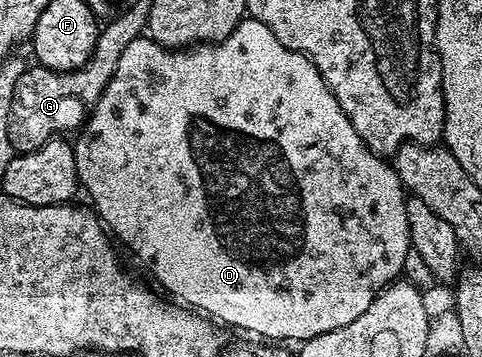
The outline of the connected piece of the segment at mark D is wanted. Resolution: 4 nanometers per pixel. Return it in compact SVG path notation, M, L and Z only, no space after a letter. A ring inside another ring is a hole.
M246 17L223 41L203 43L184 49L164 47L148 37L131 41L131 45L127 45L127 49L123 49L123 53L119 57L119 65L115 65L115 73L111 77L107 89L103 89L99 101L93 106L93 110L89 112L79 134L81 136L75 139L73 143L77 181L83 191L89 194L90 201L88 200L88 202L101 222L118 240L121 238L149 266L150 273L174 295L170 295L174 300L180 301L190 309L196 309L198 312L204 313L208 318L224 325L226 328L238 327L241 331L250 331L253 335L262 335L265 338L262 340L265 341L285 341L281 339L304 341L311 337L319 337L319 333L331 333L331 329L343 329L343 325L351 325L351 321L355 321L355 317L359 317L370 307L371 301L375 301L375 297L380 291L394 282L403 272L404 259L407 257L411 244L409 241L409 226L407 225L407 209L405 208L407 192L397 175L396 169L393 168L392 162L386 161L382 156L373 152L365 144L363 137L359 137L359 133L355 133L355 125L351 125L347 113L343 113L339 101L335 101L335 93L331 93L331 89L327 89L327 81L323 81L319 69L315 69L315 65L311 62L309 56L287 49L287 45L283 45L283 41L279 41L279 37L275 37L275 33L271 33L271 29L267 25L263 25L263 21Z

